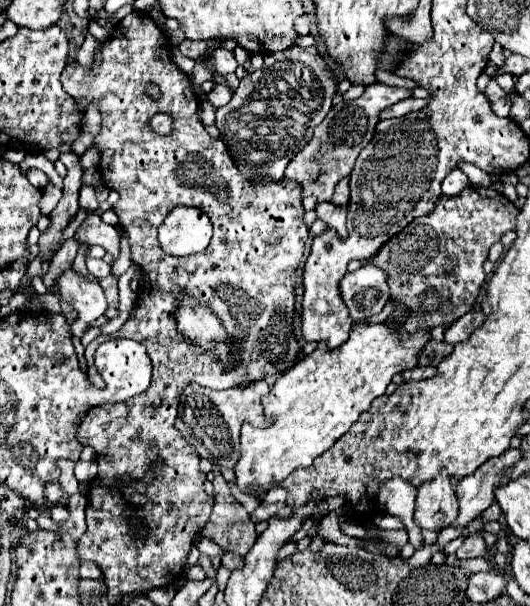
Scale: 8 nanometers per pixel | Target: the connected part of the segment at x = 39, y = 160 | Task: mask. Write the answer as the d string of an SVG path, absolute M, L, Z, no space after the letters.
M30 154L30 156L26 156L24 162L20 162L22 174L26 174L30 168L44 170L53 185L63 188L63 178L57 173L54 163L48 160L44 154Z

